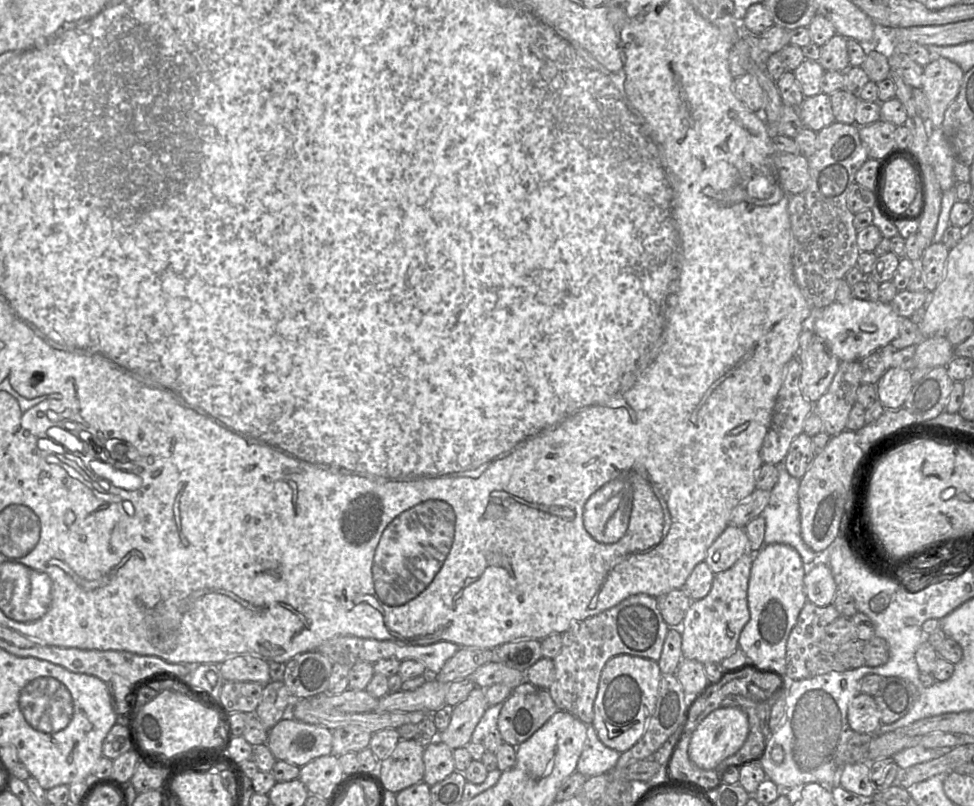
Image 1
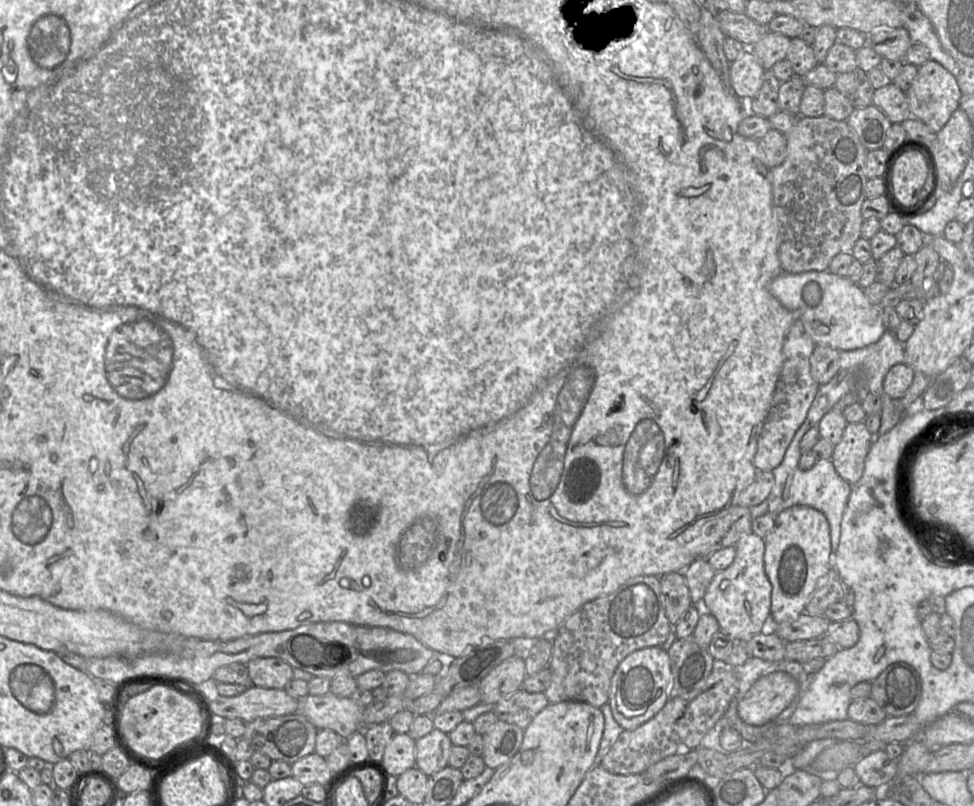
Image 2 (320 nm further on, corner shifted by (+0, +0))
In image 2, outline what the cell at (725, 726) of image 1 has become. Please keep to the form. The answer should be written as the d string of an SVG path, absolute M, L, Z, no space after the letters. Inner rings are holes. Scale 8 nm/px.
M777 671L758 679L738 702L739 717L752 726L774 721L793 701L797 681L788 673Z

